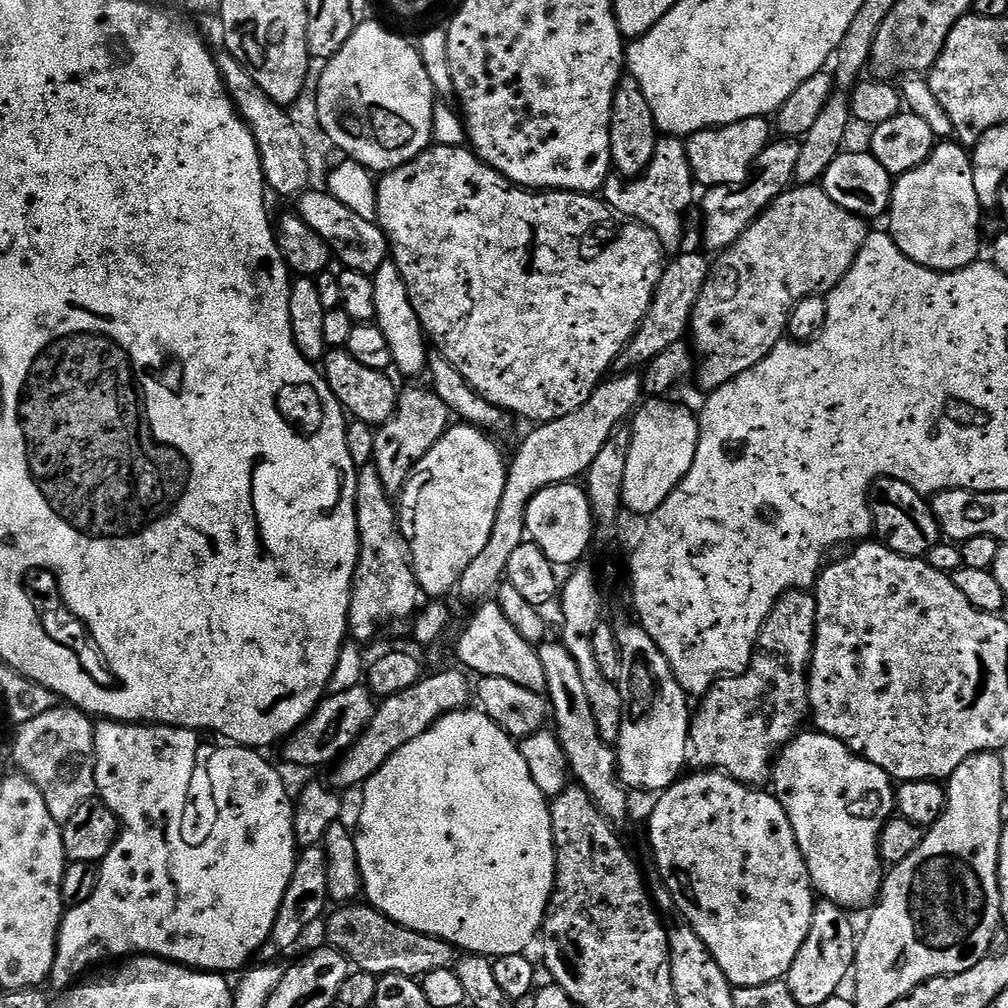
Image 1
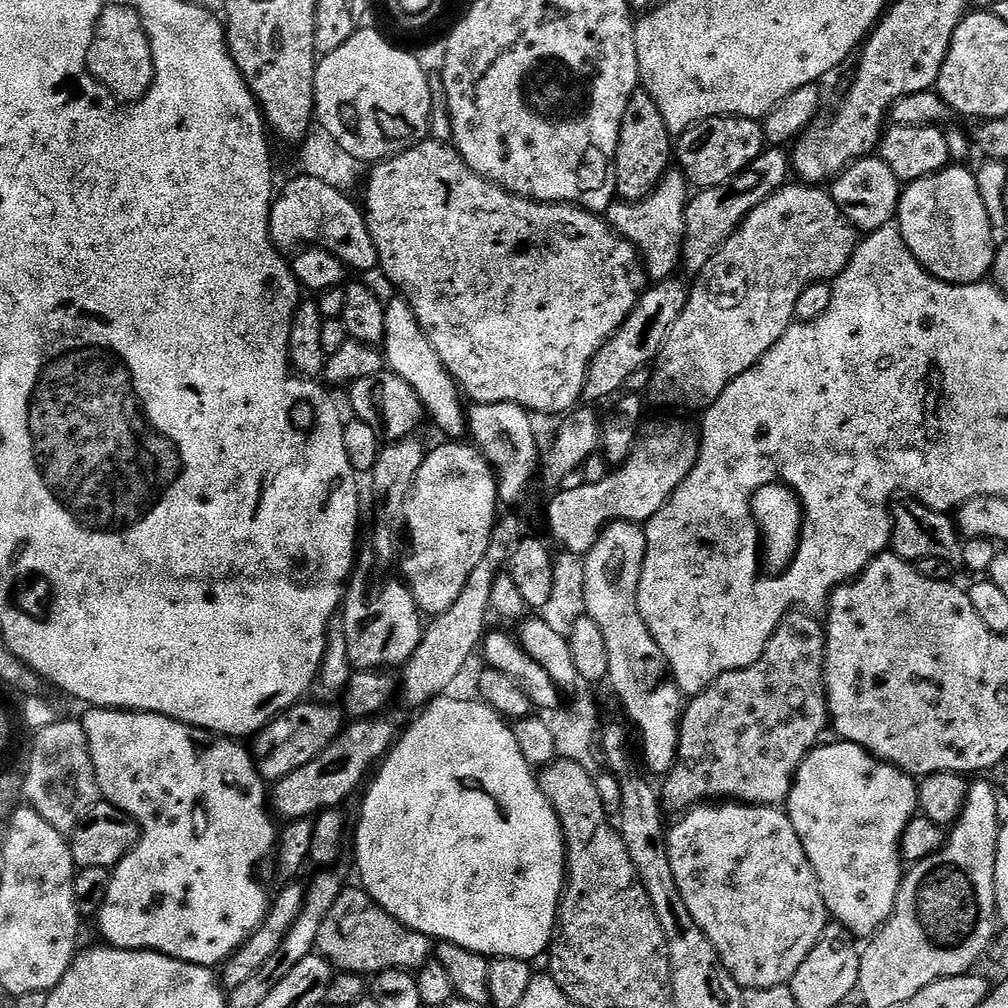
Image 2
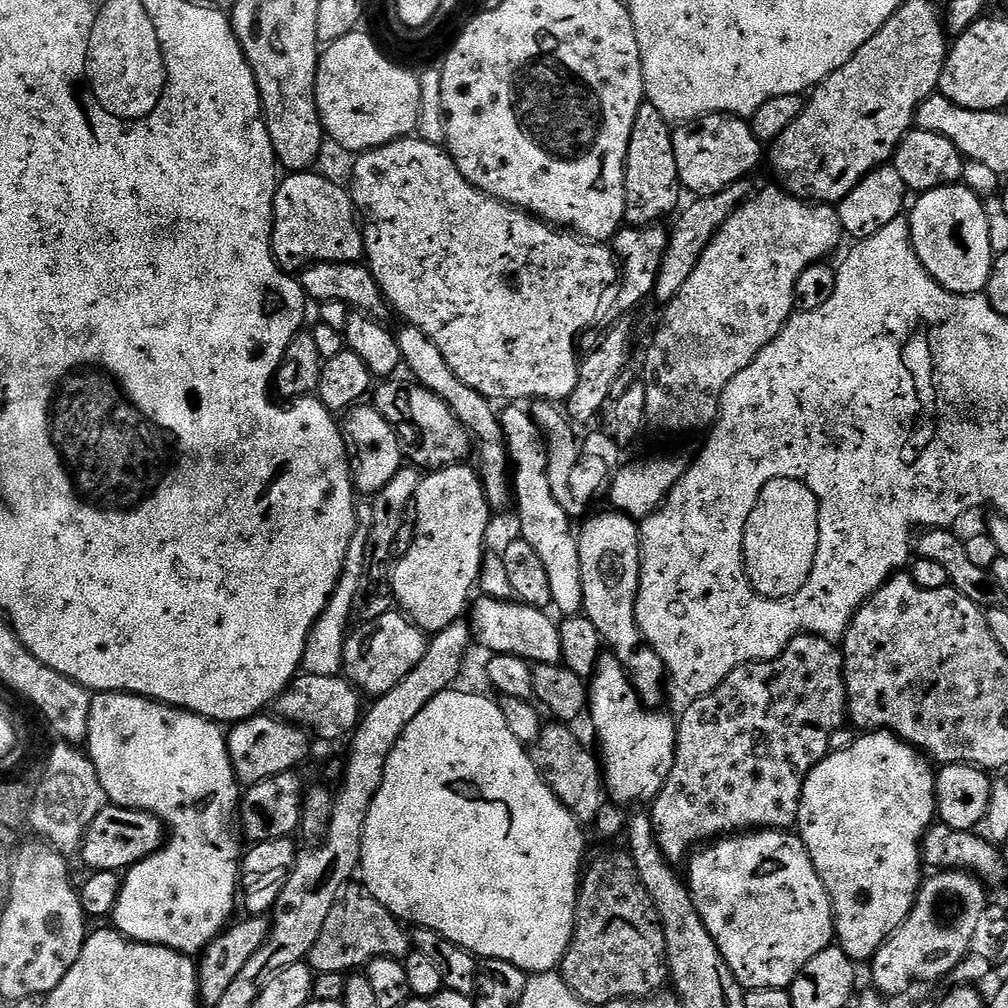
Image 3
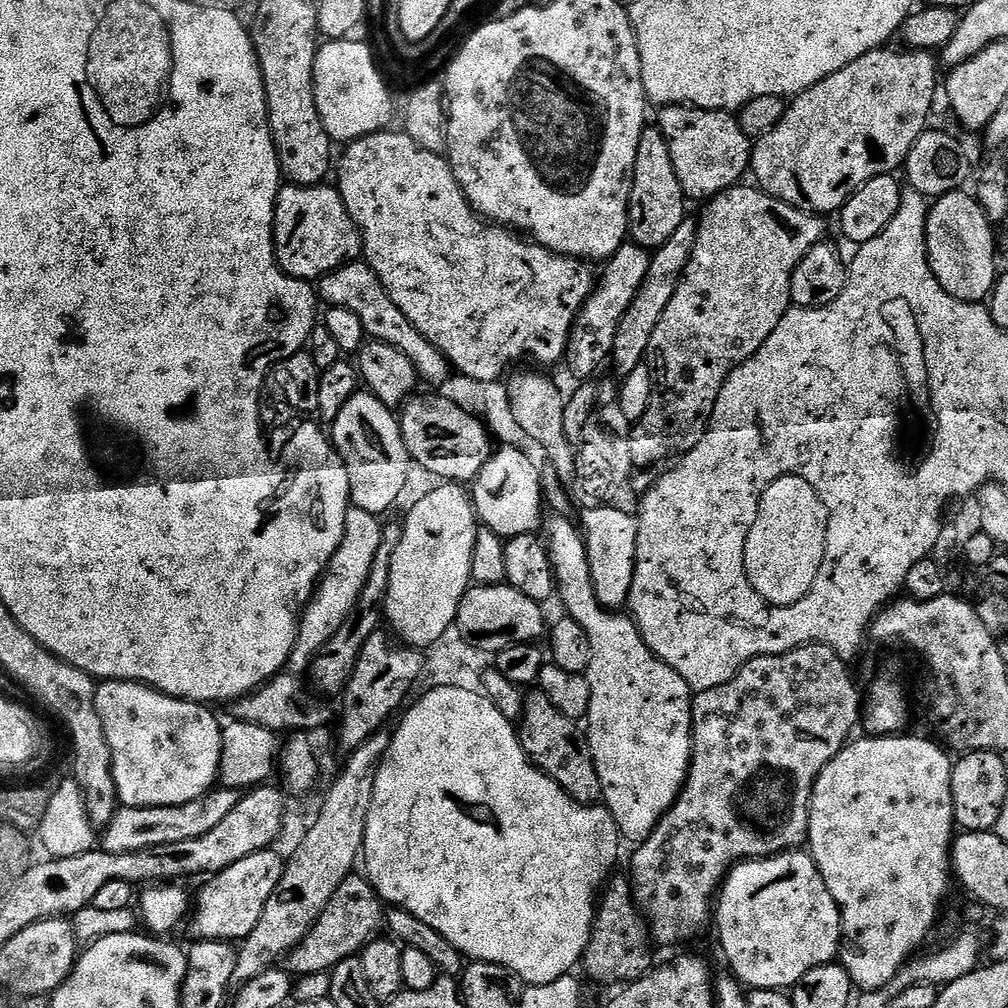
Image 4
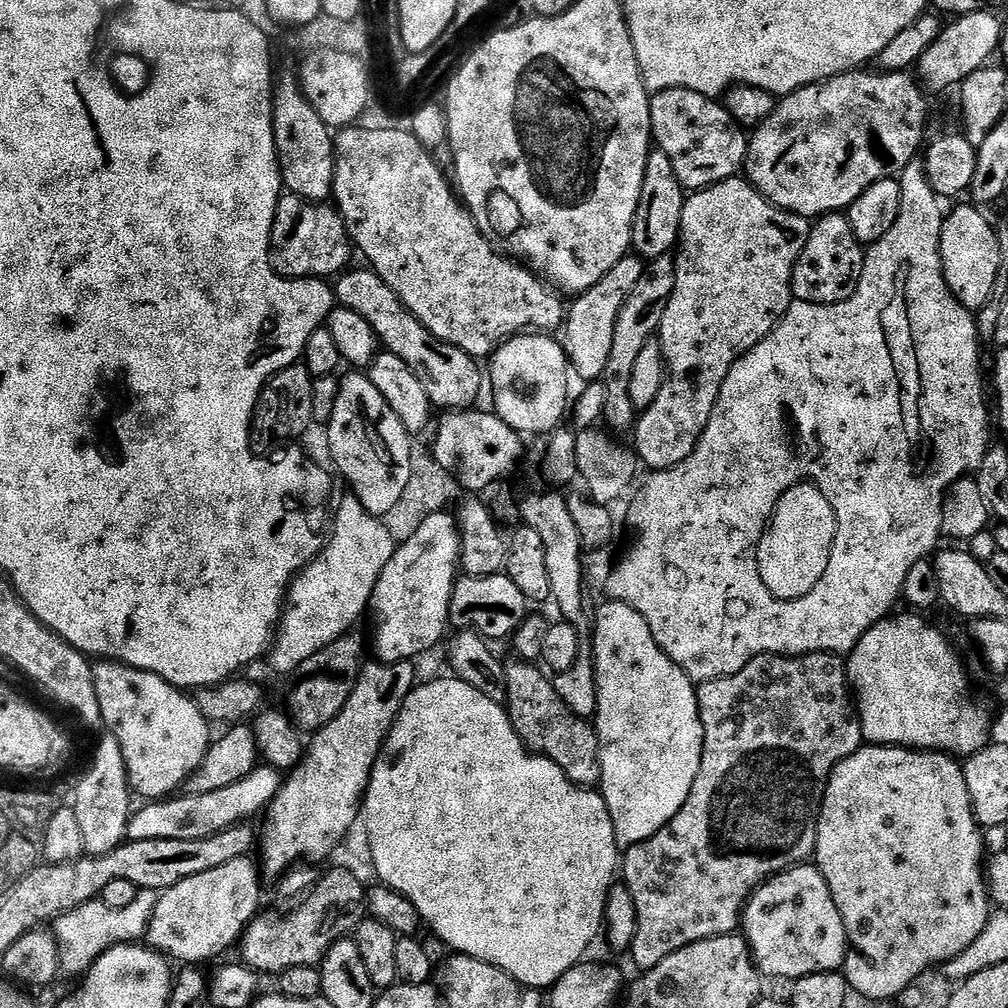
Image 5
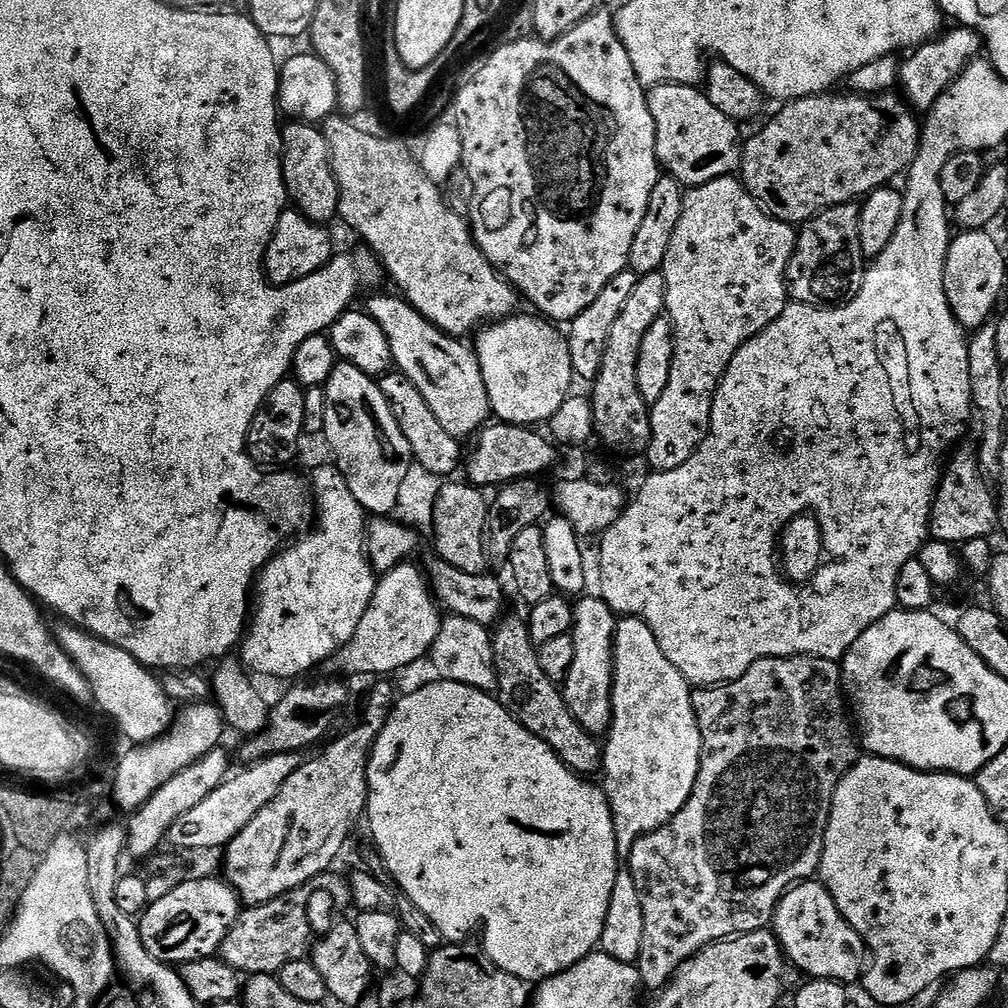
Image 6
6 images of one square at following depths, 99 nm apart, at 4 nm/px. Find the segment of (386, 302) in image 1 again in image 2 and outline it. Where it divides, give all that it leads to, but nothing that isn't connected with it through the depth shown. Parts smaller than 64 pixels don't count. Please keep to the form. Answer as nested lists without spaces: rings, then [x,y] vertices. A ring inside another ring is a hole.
[[[403,298],[389,299],[384,305],[386,310],[386,334],[382,351],[387,367],[397,372],[408,385],[414,394],[422,402],[427,419],[436,423],[440,432],[445,432],[447,439],[452,442],[460,442],[468,436],[468,417],[465,405],[460,405],[462,393],[460,385],[455,378],[446,370],[442,358],[438,358],[438,350],[430,346],[430,338],[422,330],[414,310]]]

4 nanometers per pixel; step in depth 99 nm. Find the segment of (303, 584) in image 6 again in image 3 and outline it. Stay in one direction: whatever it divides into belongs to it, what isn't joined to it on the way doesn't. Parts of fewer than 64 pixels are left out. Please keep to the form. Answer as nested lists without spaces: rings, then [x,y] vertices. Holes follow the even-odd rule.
[[[357,507],[356,522],[356,533],[344,563],[344,573],[340,576],[340,584],[336,588],[336,593],[330,598],[326,610],[322,610],[318,622],[312,627],[312,633],[308,639],[302,668],[309,676],[339,676],[344,667],[344,641],[348,638],[350,625],[354,620],[354,594],[358,594],[358,586],[362,582],[362,574],[364,573],[368,528],[372,525],[371,507]]]

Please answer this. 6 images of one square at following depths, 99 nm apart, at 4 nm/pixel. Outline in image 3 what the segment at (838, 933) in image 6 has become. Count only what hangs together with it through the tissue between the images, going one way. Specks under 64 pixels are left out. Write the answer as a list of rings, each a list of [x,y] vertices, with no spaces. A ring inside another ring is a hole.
[[[788,830],[729,834],[711,846],[693,851],[687,864],[686,883],[692,892],[694,906],[741,988],[791,989],[794,978],[806,962],[833,943],[836,915],[832,913],[832,900],[799,835]]]

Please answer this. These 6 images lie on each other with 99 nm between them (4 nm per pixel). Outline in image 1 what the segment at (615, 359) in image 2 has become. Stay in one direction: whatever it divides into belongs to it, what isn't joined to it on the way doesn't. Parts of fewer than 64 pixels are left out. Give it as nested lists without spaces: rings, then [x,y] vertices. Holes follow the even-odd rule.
[[[679,253],[664,267],[662,278],[655,288],[650,310],[640,323],[634,339],[627,344],[622,354],[615,360],[613,371],[618,374],[633,371],[645,365],[666,350],[683,341],[691,327],[693,308],[708,280],[711,263],[700,254]],[[673,260],[673,261],[672,261]],[[684,335],[684,337],[682,337]]]

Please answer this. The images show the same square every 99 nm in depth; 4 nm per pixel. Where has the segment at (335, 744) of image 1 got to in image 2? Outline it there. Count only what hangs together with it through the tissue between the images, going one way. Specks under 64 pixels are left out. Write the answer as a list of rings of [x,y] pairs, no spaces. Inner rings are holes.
[[[301,702],[287,708],[283,716],[271,720],[268,725],[250,740],[252,760],[260,776],[266,782],[284,780],[286,774],[294,774],[306,762],[318,758],[334,738],[338,738],[346,727],[346,716],[339,707],[332,704],[308,704]]]

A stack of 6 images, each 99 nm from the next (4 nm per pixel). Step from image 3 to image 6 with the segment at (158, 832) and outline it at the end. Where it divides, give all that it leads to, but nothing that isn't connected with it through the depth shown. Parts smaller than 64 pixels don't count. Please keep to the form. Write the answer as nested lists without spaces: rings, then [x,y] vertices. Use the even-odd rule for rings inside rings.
[[[283,752],[241,767],[241,772],[233,771],[228,779],[222,782],[222,786],[218,786],[218,790],[206,794],[199,806],[194,806],[194,810],[182,814],[182,818],[178,818],[174,826],[170,826],[167,843],[181,848],[184,852],[227,848],[231,840],[238,838],[238,834],[242,834],[242,830],[250,826],[250,818],[254,818],[258,810],[262,810],[262,806],[274,802],[274,794],[282,790],[286,778],[290,778],[290,774],[294,774],[294,770],[298,770],[301,763],[301,753]]]

